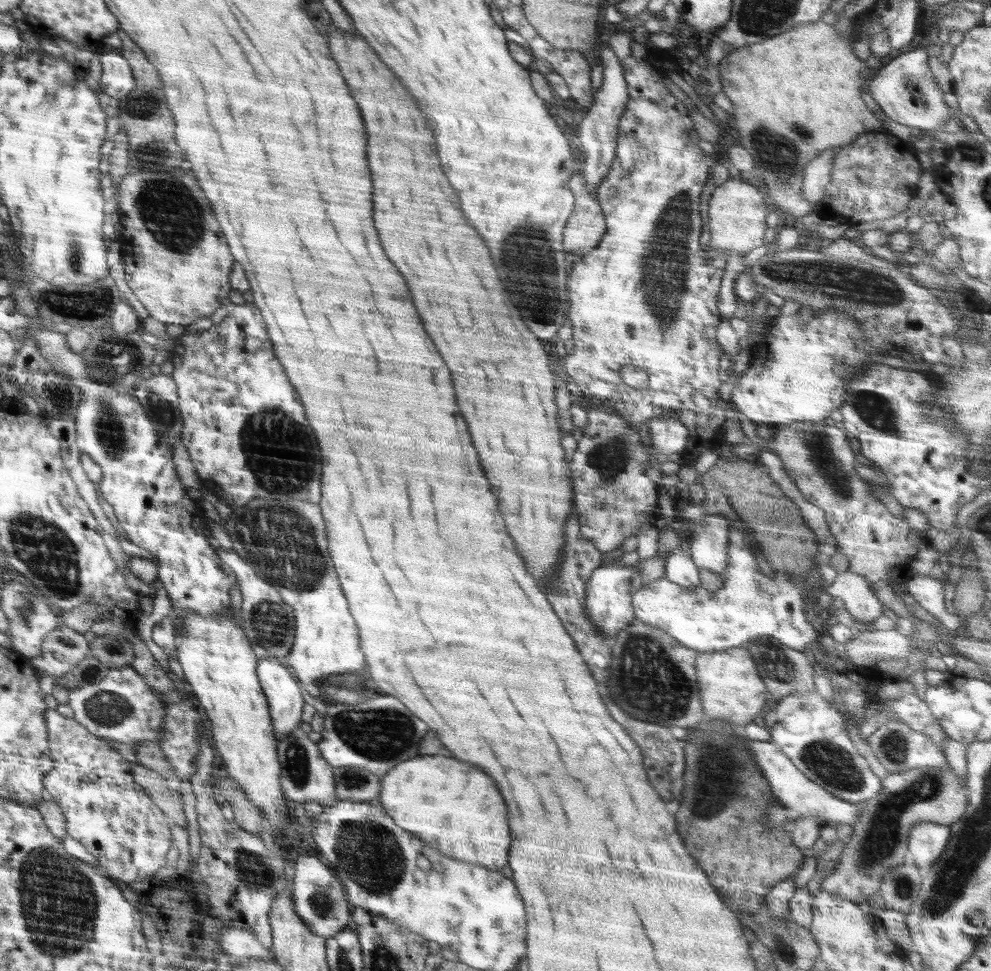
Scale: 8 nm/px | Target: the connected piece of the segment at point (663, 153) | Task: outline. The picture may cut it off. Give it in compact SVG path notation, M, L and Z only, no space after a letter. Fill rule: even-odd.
M659 47L650 48L648 54L642 58L635 58L628 56L623 60L623 69L625 70L625 79L628 83L629 100L626 104L625 110L620 117L618 123L618 145L616 145L616 157L610 163L607 174L603 176L602 181L598 183L598 191L596 197L598 202L601 203L602 213L604 213L604 220L606 223L606 232L602 235L600 242L590 251L586 251L584 256L580 255L576 260L572 272L567 279L568 296L570 299L570 308L568 312L568 319L572 323L572 339L574 339L574 352L565 357L566 372L572 377L572 380L582 390L585 397L585 406L594 407L595 405L606 405L612 407L614 412L618 413L622 419L626 419L626 423L635 426L638 422L650 422L650 419L656 417L668 417L672 413L678 415L678 419L684 423L684 428L688 429L688 444L685 450L680 453L685 464L694 464L699 456L705 450L715 449L724 444L722 436L722 417L723 409L718 406L716 400L720 398L718 388L720 388L722 381L719 379L720 356L723 350L718 341L716 341L716 330L720 324L721 316L719 315L718 304L718 291L721 290L721 278L725 274L726 262L724 255L715 255L714 257L706 256L705 251L700 247L700 236L706 231L700 216L700 196L702 190L706 186L706 182L711 179L711 168L716 160L713 156L708 156L700 146L700 137L694 129L694 123L690 118L690 110L682 100L678 100L672 96L668 87L666 87L666 78L670 77L668 66L675 68L678 73L682 73L679 69L677 62L670 54L671 50L660 49ZM622 365L636 365L639 369L645 370L649 378L649 384L646 389L634 389L628 384L624 384L620 376L620 367ZM699 392L702 396L706 396L710 400L710 408L704 410L694 405L692 394Z

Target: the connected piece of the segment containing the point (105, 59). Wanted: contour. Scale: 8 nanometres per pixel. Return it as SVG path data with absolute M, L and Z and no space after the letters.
M118 50L100 55L100 63L102 78L99 84L108 96L120 100L137 87L136 76L133 75L128 60Z

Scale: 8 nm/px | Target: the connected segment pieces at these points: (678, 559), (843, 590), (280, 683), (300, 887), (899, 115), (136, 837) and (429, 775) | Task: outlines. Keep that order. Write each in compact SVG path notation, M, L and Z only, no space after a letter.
M688 549L670 552L664 562L664 577L669 582L678 584L681 588L693 589L701 587L699 568L694 564Z
M852 571L839 573L834 583L824 591L841 598L845 609L860 624L870 625L884 610L884 605L873 592L873 584Z
M281 658L259 660L256 674L264 691L270 718L274 726L274 738L288 738L302 721L304 699L290 670L281 665Z
M316 854L298 857L293 868L292 901L294 901L294 911L308 925L308 929L312 933L328 939L348 926L352 905L347 899L347 892L334 870L324 865Z
M924 46L907 52L906 54L897 54L896 57L888 62L878 72L873 73L868 82L870 88L869 94L878 105L882 108L882 111L890 119L910 126L915 132L921 130L935 130L942 129L948 120L956 117L956 110L950 108L944 100L944 92L940 88L940 85L934 81L927 61L929 55Z
M50 709L44 712L48 727L48 747L54 759L54 768L44 776L44 786L52 795L52 801L62 809L66 819L66 834L82 842L82 845L96 858L98 867L110 878L127 884L150 878L166 865L166 853L173 845L170 827L173 824L156 806L130 771L132 763L124 759L114 746L110 746L77 719L68 718Z
M444 756L412 758L408 762L398 763L384 775L377 799L400 828L412 832L418 840L424 834L426 846L434 848L436 844L436 849L450 858L500 871L500 868L506 866L508 848L510 848L506 806L492 778L478 768L474 770L470 768L472 768L470 762L456 762L454 758L444 758Z

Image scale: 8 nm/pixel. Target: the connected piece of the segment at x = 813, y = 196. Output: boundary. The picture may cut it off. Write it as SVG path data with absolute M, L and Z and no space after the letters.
M843 146L824 150L806 163L802 178L802 198L806 198L814 206L824 201L826 185L830 182L831 167L834 165L834 149L838 148Z

